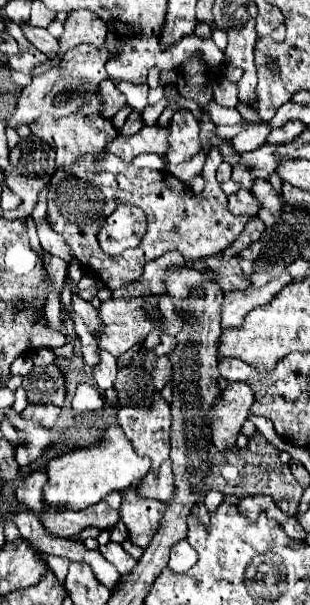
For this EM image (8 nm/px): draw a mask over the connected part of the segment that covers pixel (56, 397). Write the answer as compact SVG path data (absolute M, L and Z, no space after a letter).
M55 363L47 367L33 367L33 371L23 377L23 387L27 391L29 403L65 405L65 381Z

